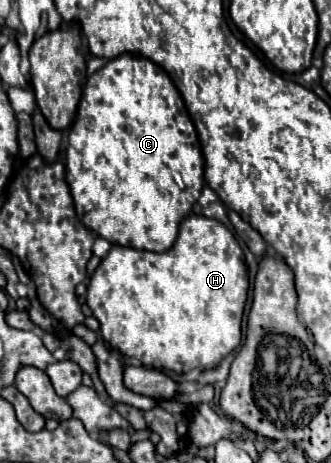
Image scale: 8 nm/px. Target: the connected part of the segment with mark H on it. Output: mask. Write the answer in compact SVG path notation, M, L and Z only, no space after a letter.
M191 214L187 216L181 226L179 226L179 236L175 240L175 244L167 250L167 252L147 252L147 250L135 250L135 248L125 248L125 246L111 246L109 254L101 260L101 264L97 266L97 270L91 274L91 282L87 286L87 306L93 310L93 316L99 320L101 324L101 336L113 346L117 348L121 354L137 358L141 364L151 366L151 368L165 368L165 370L173 370L177 374L181 374L187 368L207 368L207 366L217 366L221 362L221 358L225 358L231 350L235 350L241 342L241 316L243 316L243 308L247 302L247 290L249 290L249 280L247 280L247 268L243 262L243 250L241 246L235 242L235 236L217 220L213 218L205 218L201 214Z

